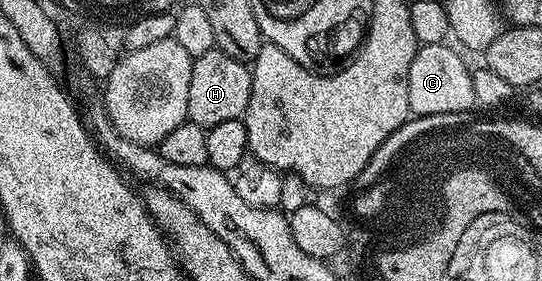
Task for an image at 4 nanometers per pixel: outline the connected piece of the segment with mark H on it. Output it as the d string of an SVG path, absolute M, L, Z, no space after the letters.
M220 49L205 51L205 55L196 57L191 62L187 120L209 130L228 119L240 119L249 107L250 94L251 70L244 62L225 55L225 51Z

